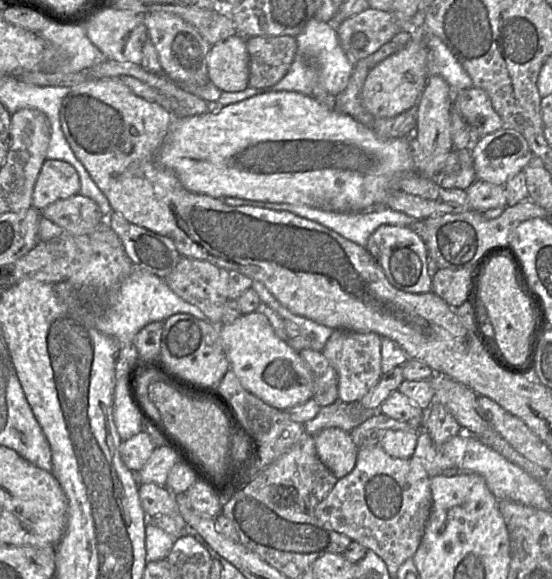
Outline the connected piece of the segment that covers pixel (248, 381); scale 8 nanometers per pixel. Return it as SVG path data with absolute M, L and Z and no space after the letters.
M256 311L241 315L230 324L221 324L219 331L230 369L247 391L279 410L313 398L314 381L308 365L299 352L275 334L265 315Z

